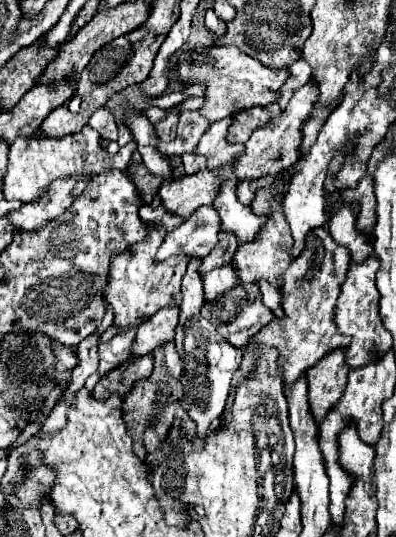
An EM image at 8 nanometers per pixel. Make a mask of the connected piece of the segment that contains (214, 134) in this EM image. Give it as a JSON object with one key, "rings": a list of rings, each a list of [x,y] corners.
{"rings":[[[234,114],[212,124],[204,136],[200,138],[198,146],[196,146],[196,154],[204,154],[208,158],[208,168],[216,170],[216,168],[228,168],[228,164],[232,164],[232,156],[238,156],[244,146],[240,144],[230,144],[228,142],[228,128],[234,122]]]}

